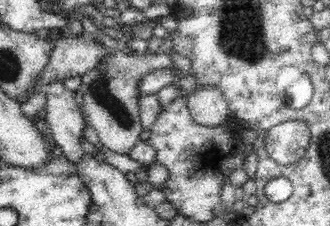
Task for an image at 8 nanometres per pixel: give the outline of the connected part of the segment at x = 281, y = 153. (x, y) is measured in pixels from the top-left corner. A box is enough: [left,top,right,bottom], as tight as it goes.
[264,120,311,165]

